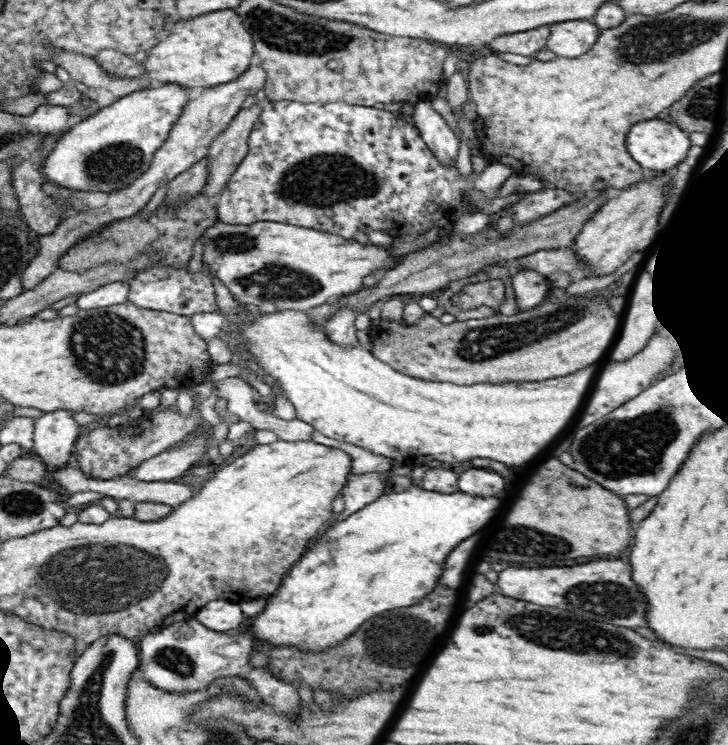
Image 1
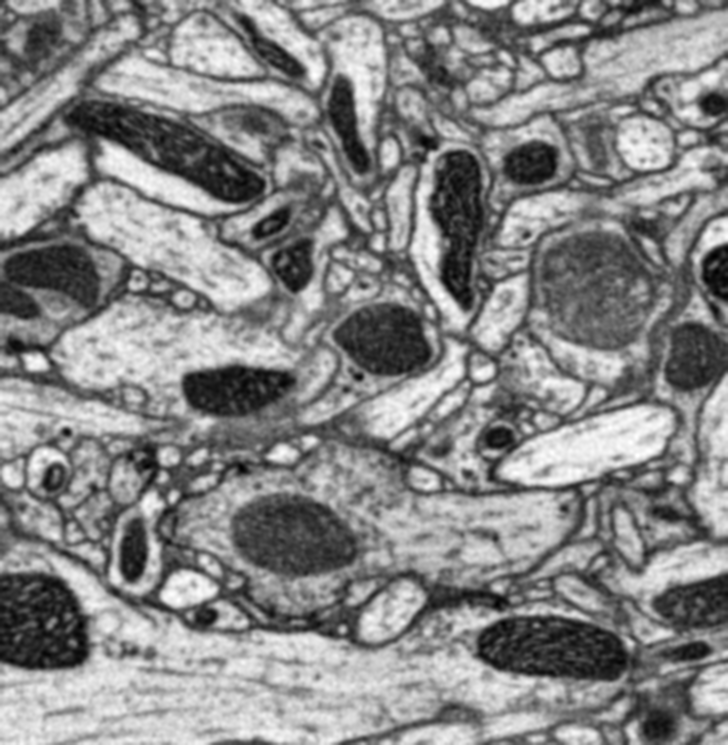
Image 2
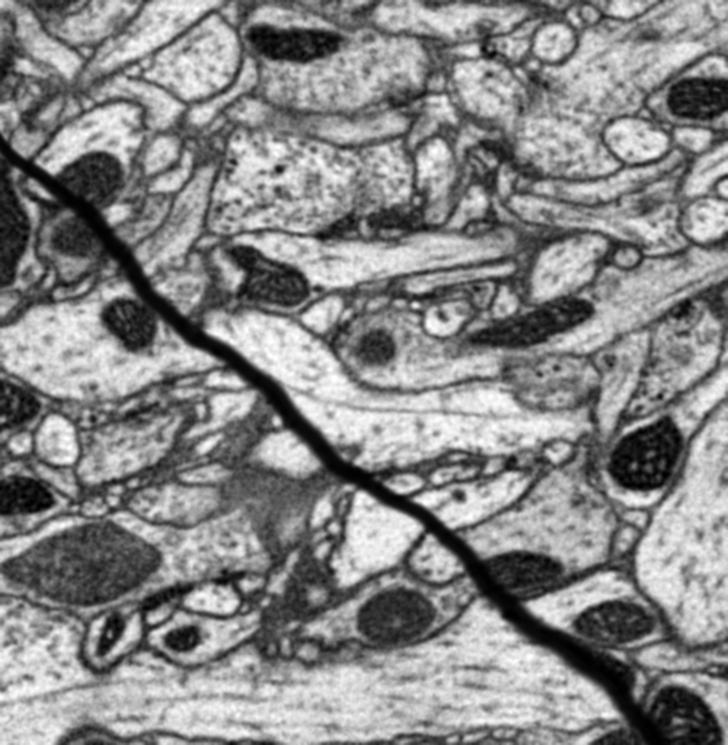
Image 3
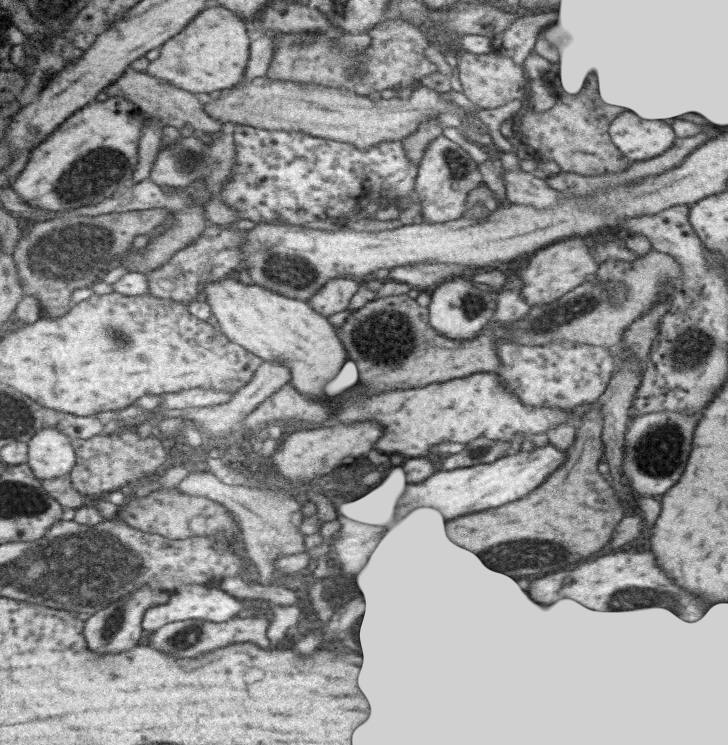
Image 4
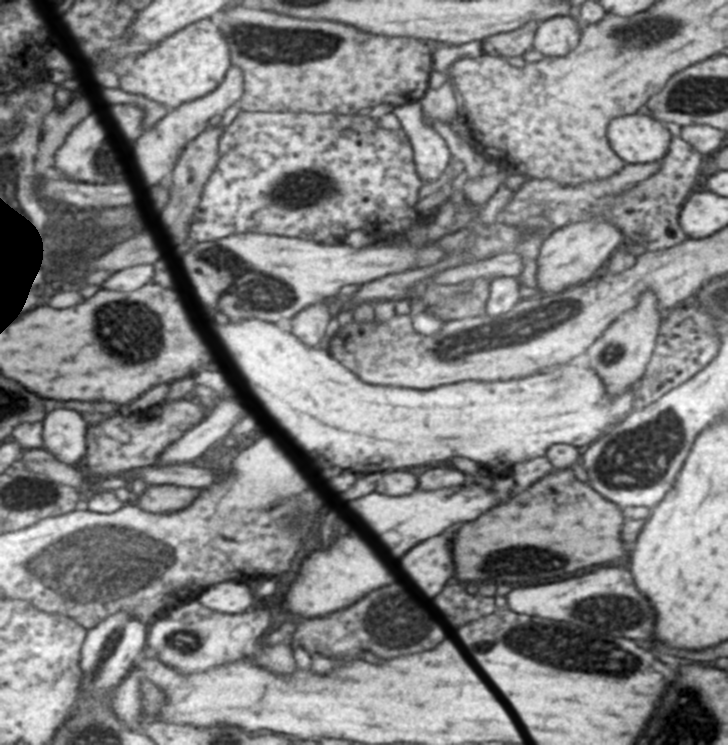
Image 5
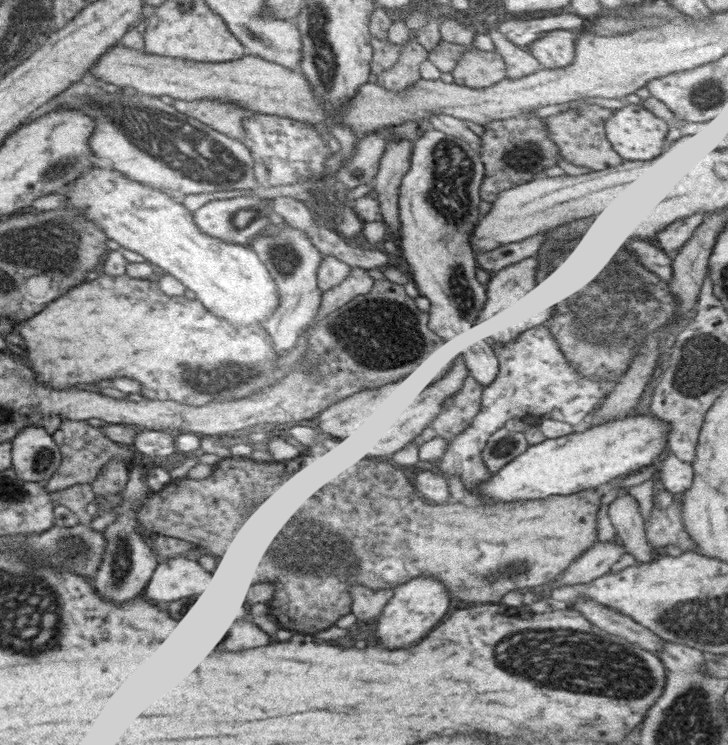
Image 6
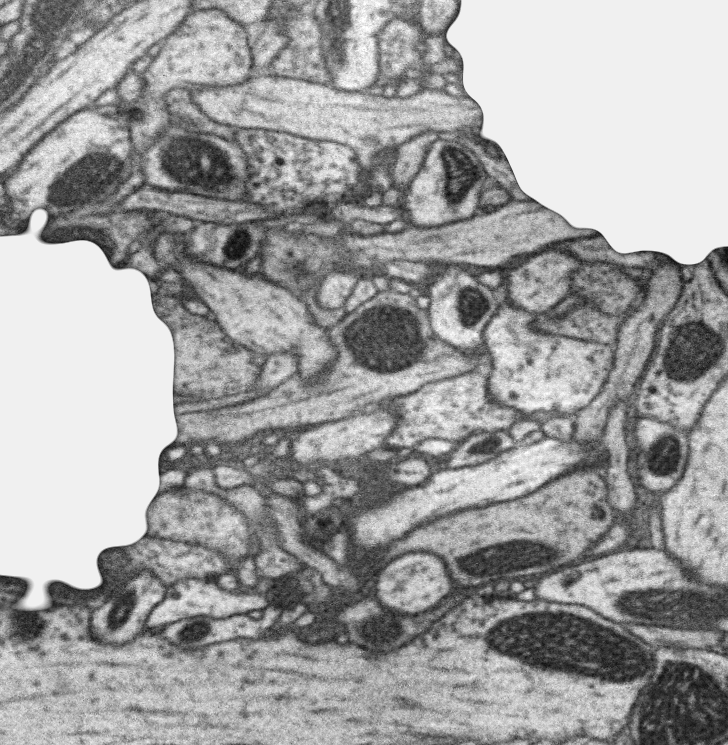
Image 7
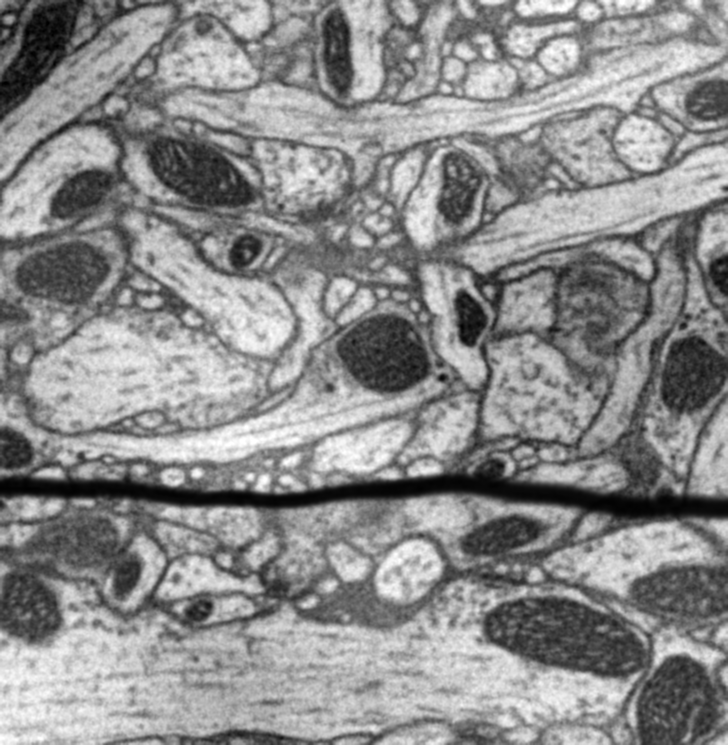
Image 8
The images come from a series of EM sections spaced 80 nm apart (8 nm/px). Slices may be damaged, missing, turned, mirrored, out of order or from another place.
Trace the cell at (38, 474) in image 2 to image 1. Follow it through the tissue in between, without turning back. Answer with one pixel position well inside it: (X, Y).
(54, 435)

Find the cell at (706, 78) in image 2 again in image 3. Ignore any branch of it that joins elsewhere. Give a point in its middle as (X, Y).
(719, 93)

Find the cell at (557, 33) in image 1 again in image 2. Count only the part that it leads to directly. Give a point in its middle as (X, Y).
(563, 63)

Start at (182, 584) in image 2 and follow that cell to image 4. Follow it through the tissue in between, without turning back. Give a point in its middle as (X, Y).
(207, 602)

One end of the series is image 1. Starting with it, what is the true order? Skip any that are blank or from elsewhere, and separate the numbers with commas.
1, 5, 3, 4, 7, 8, 6, 2

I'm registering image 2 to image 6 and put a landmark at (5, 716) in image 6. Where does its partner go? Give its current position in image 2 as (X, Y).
(14, 725)

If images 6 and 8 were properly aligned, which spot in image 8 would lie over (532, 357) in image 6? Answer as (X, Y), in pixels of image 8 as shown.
(525, 369)

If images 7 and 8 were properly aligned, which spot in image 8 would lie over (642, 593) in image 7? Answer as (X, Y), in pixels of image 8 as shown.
(642, 576)

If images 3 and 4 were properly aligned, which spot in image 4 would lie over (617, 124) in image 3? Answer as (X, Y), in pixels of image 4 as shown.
(622, 119)

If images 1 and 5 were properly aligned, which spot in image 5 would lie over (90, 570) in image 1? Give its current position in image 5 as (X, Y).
(96, 559)

